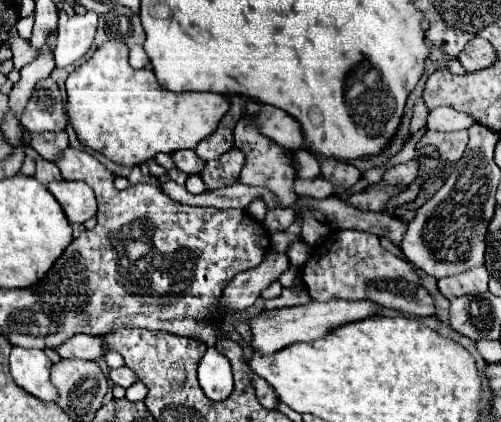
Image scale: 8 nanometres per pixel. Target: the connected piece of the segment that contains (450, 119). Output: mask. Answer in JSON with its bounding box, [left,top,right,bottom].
[428,107,476,131]

